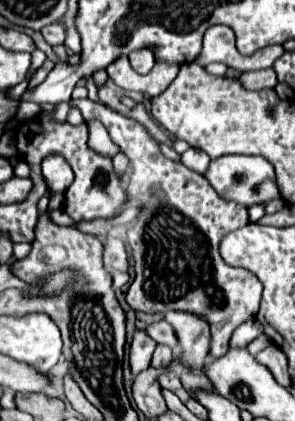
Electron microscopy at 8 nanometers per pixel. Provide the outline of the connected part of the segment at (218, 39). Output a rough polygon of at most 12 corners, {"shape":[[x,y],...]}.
{"shape":[[212,26],[196,62],[224,62],[240,72],[268,68],[268,54],[242,56],[228,26]]}

